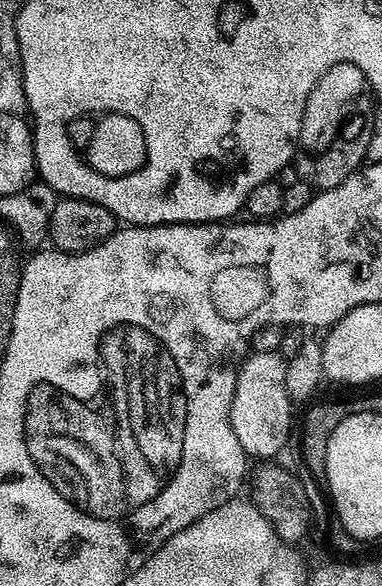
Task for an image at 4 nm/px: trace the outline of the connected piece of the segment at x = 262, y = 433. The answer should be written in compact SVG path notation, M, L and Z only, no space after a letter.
M280 351L253 352L246 355L237 369L235 394L229 407L229 421L243 446L246 457L273 458L289 440L289 427L293 424L294 405L287 394L287 363Z

